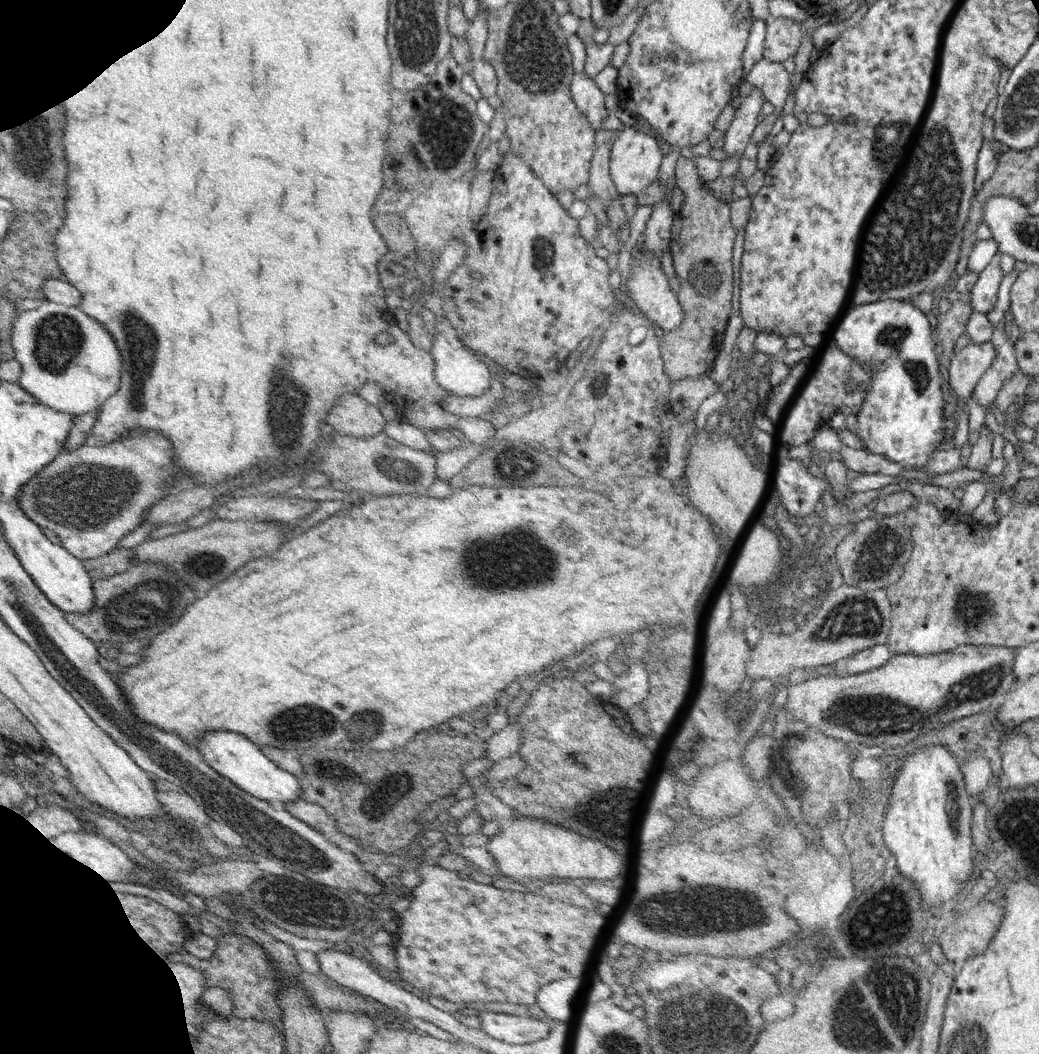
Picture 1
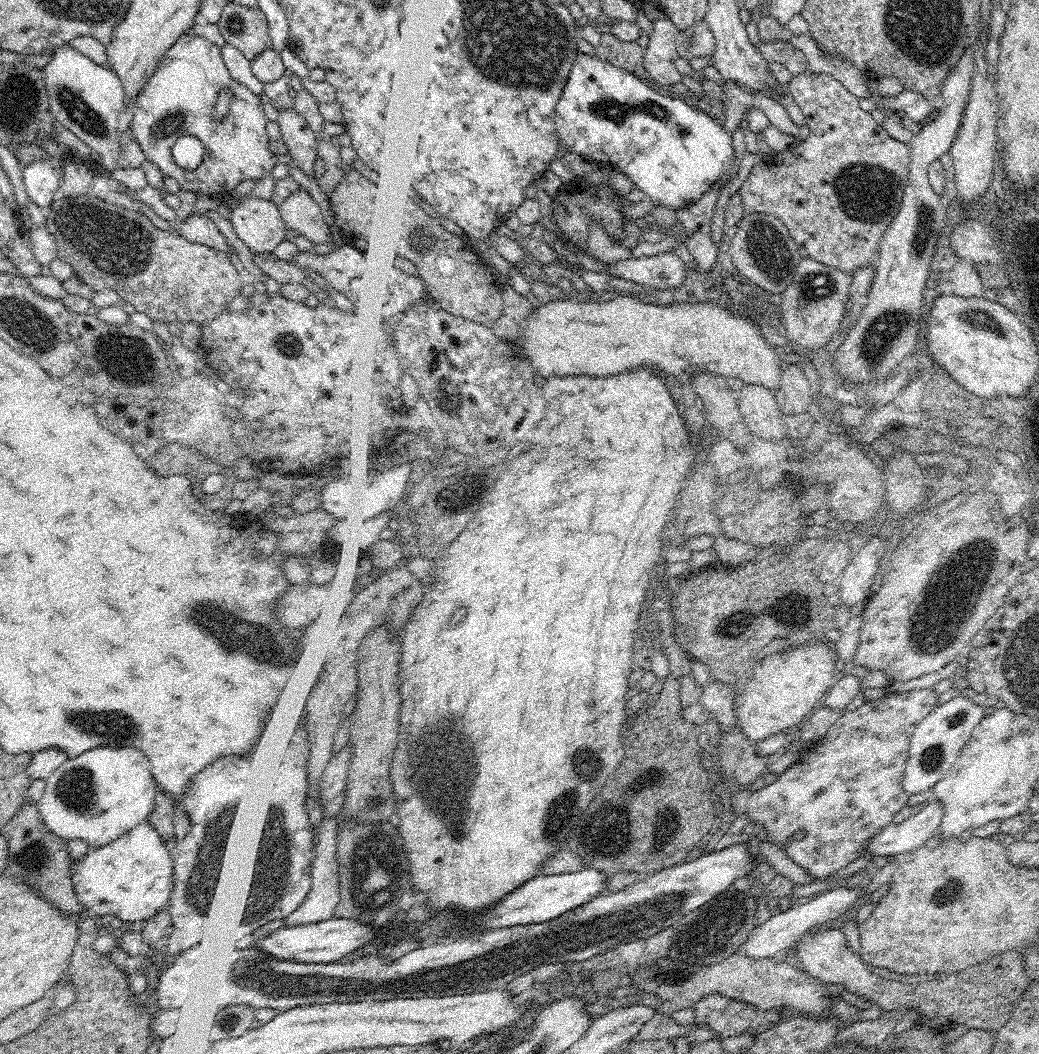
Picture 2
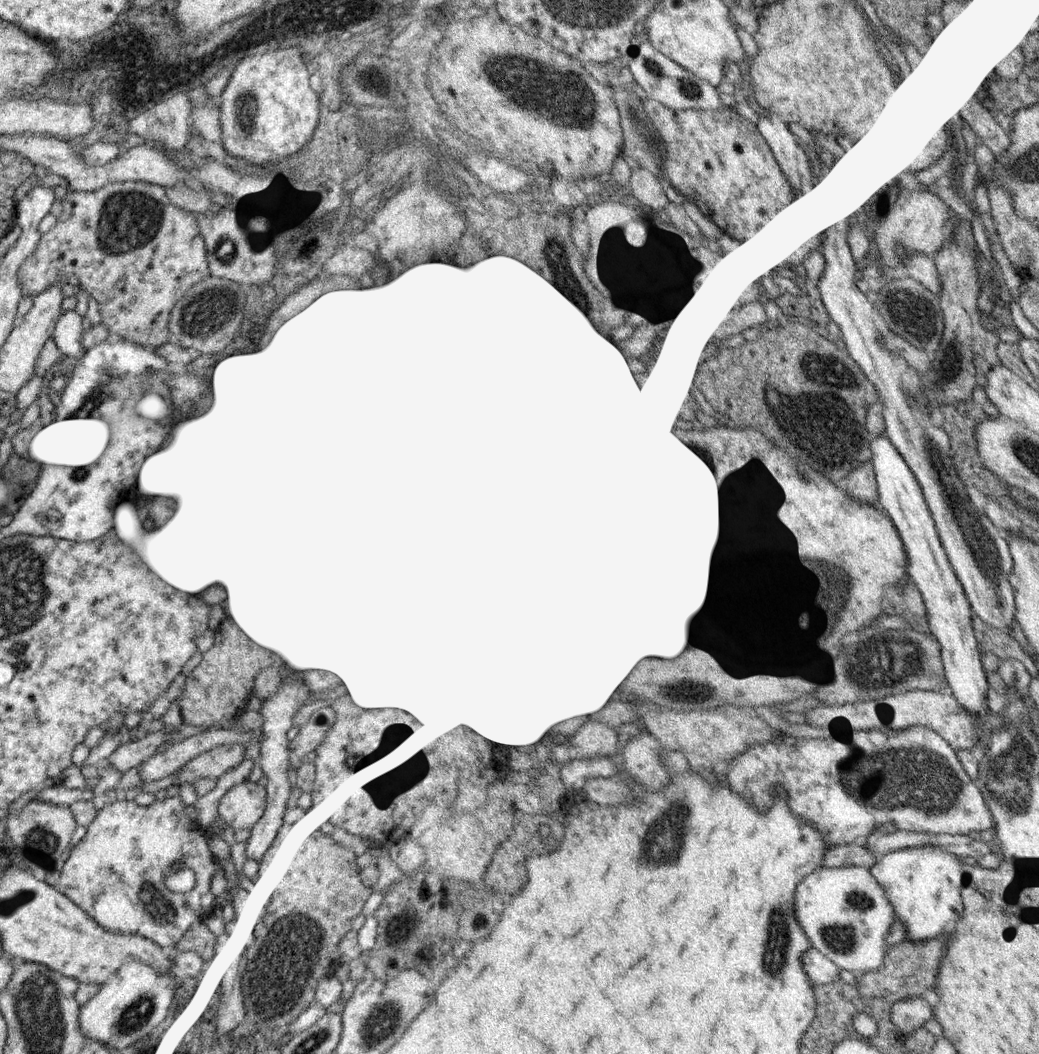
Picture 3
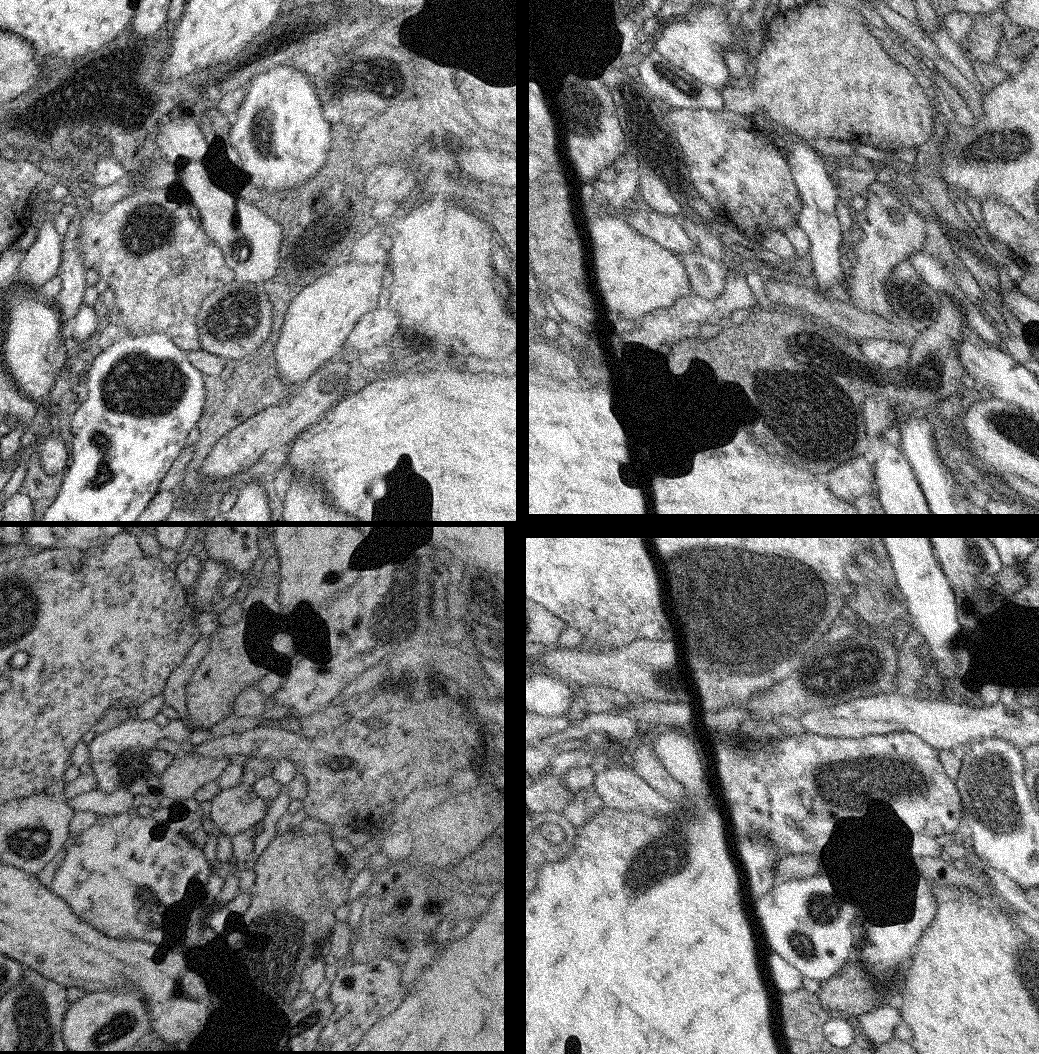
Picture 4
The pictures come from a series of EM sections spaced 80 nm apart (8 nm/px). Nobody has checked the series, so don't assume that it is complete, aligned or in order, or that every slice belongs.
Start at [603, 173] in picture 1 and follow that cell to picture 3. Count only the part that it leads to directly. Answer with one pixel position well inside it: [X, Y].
[311, 735]

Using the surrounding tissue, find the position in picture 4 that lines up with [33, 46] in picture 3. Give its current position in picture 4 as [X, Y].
[51, 52]

